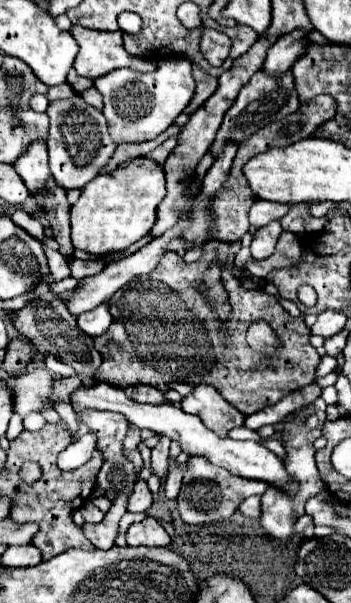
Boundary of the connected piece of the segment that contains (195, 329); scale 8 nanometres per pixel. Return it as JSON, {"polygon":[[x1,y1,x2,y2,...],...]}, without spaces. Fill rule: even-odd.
{"polygon":[[218,242,218,248,206,246,202,258,192,262,192,266,176,252,166,252,162,264,158,264,154,272,138,276,120,288,110,298,108,306,114,318,112,326,102,336,94,338,94,346,102,352,96,380,118,388,148,384,158,390,168,390,170,382,210,384,242,414,254,414,266,406,274,406,286,394,312,384,320,356,310,344,310,328,302,318,292,318,278,304,276,296,266,290,244,290,242,282,226,268,226,260,226,242],[212,262,218,262,222,270,220,280,230,298,228,304,232,312,226,322,218,320,216,310,210,306,212,300,202,294,204,274],[130,316,134,316,134,322,128,322],[146,316,154,318,146,320],[254,320,266,320,280,340,282,346,274,356,254,352,246,344,246,330],[108,340,120,346,118,352,106,348]]}

